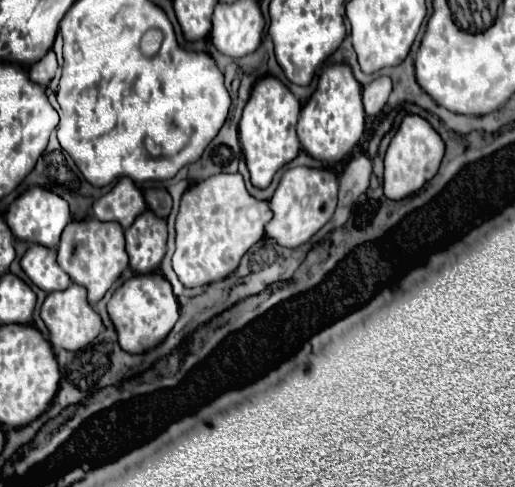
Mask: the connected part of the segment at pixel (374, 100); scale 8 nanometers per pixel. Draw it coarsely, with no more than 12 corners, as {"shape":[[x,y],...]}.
{"shape":[[377,77],[363,87],[367,115],[377,115],[391,93],[391,79]]}

